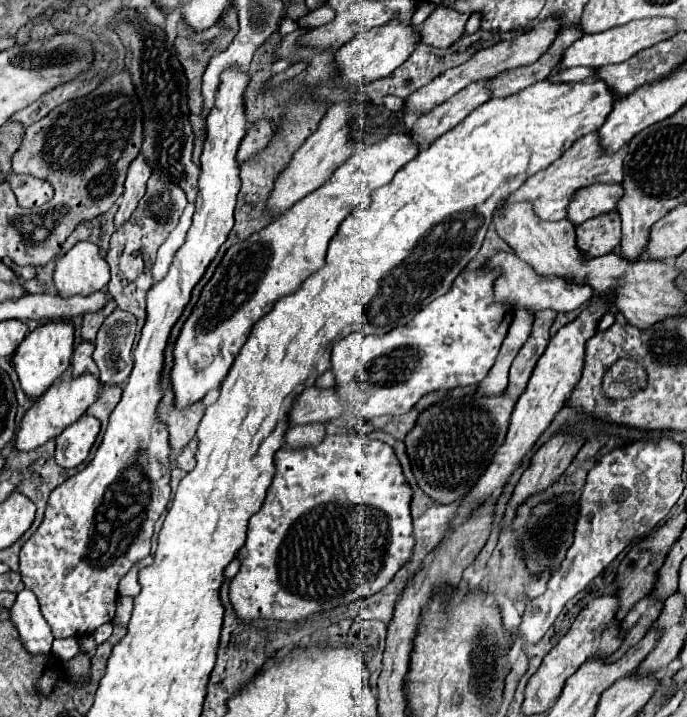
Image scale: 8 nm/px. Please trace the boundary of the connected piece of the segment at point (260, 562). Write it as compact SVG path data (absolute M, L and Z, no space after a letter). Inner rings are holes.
M325 436L319 446L311 448L299 448L299 450L289 450L281 448L275 452L275 476L271 486L267 488L265 502L257 514L249 518L249 528L247 528L247 542L245 546L237 552L237 558L241 562L241 568L237 576L229 584L229 600L231 606L235 608L235 614L243 620L257 620L257 618L273 618L273 620L287 620L287 622L297 622L303 620L315 612L325 612L333 610L343 604L351 604L361 596L373 596L379 592L393 576L395 572L411 558L411 550L415 544L413 538L413 524L411 524L411 498L413 490L403 476L403 468L395 456L395 450L381 440L371 440L367 436Z

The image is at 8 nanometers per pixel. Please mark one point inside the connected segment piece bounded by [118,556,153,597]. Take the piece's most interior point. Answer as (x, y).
(129, 586)

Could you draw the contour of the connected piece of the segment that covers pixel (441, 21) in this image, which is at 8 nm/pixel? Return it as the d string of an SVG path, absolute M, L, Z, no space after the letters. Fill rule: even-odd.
M437 6L429 18L423 22L423 32L419 32L421 42L435 46L435 48L447 48L453 42L457 42L463 36L463 28L469 14L459 14L453 8Z

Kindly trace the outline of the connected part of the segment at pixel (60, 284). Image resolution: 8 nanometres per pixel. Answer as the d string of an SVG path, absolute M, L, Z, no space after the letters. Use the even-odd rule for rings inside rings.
M79 242L57 262L53 280L63 298L87 296L107 286L109 266L93 242Z

